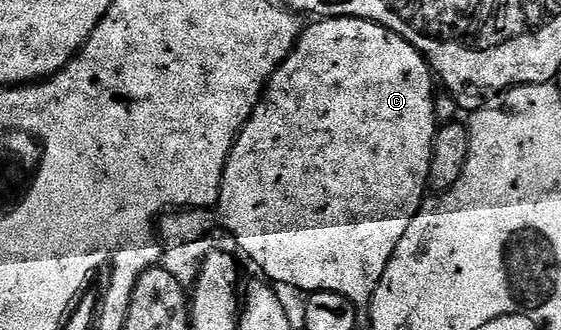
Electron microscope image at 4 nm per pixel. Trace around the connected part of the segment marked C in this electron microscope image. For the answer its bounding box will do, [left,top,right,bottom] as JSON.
[217,18,436,308]

